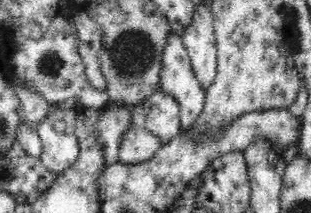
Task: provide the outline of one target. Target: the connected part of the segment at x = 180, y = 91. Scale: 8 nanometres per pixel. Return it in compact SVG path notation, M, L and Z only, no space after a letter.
M180 34L168 37L163 51L160 92L174 97L181 109L181 129L189 129L205 106L206 90L198 82Z

